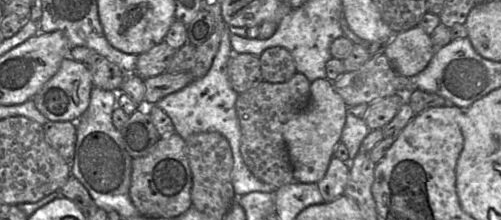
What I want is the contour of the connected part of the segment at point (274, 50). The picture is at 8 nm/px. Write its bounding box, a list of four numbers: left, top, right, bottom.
[259,47,297,83]

